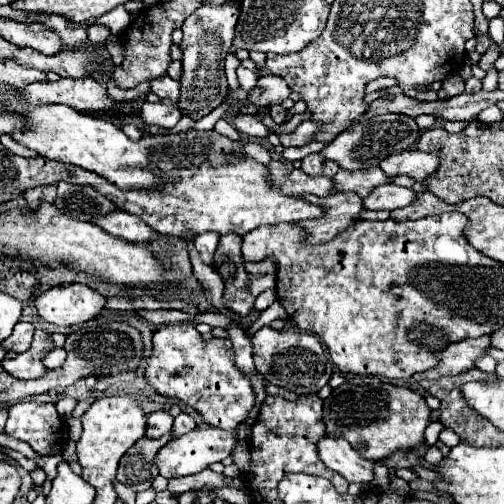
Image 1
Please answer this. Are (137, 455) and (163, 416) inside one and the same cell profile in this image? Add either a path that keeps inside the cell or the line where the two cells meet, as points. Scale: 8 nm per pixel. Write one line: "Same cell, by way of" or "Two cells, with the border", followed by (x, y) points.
Two cells, with the border (145, 436), (147, 437), (147, 439), (158, 439), (161, 438), (163, 435), (172, 432)

